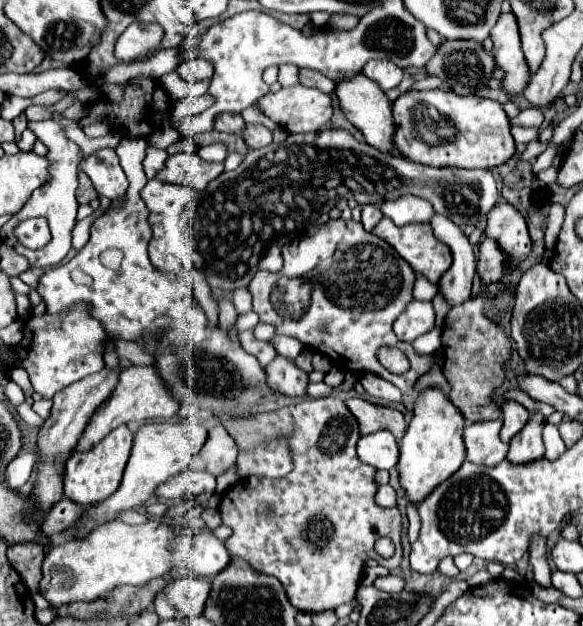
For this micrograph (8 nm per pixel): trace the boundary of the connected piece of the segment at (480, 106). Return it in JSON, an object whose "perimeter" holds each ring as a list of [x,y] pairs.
{"perimeter":[[[443,89],[431,91],[407,91],[393,101],[393,119],[397,131],[393,135],[395,149],[409,161],[431,165],[431,167],[465,167],[465,169],[489,169],[505,163],[515,153],[515,143],[509,133],[509,119],[501,103],[483,99],[477,95],[457,95]]]}

